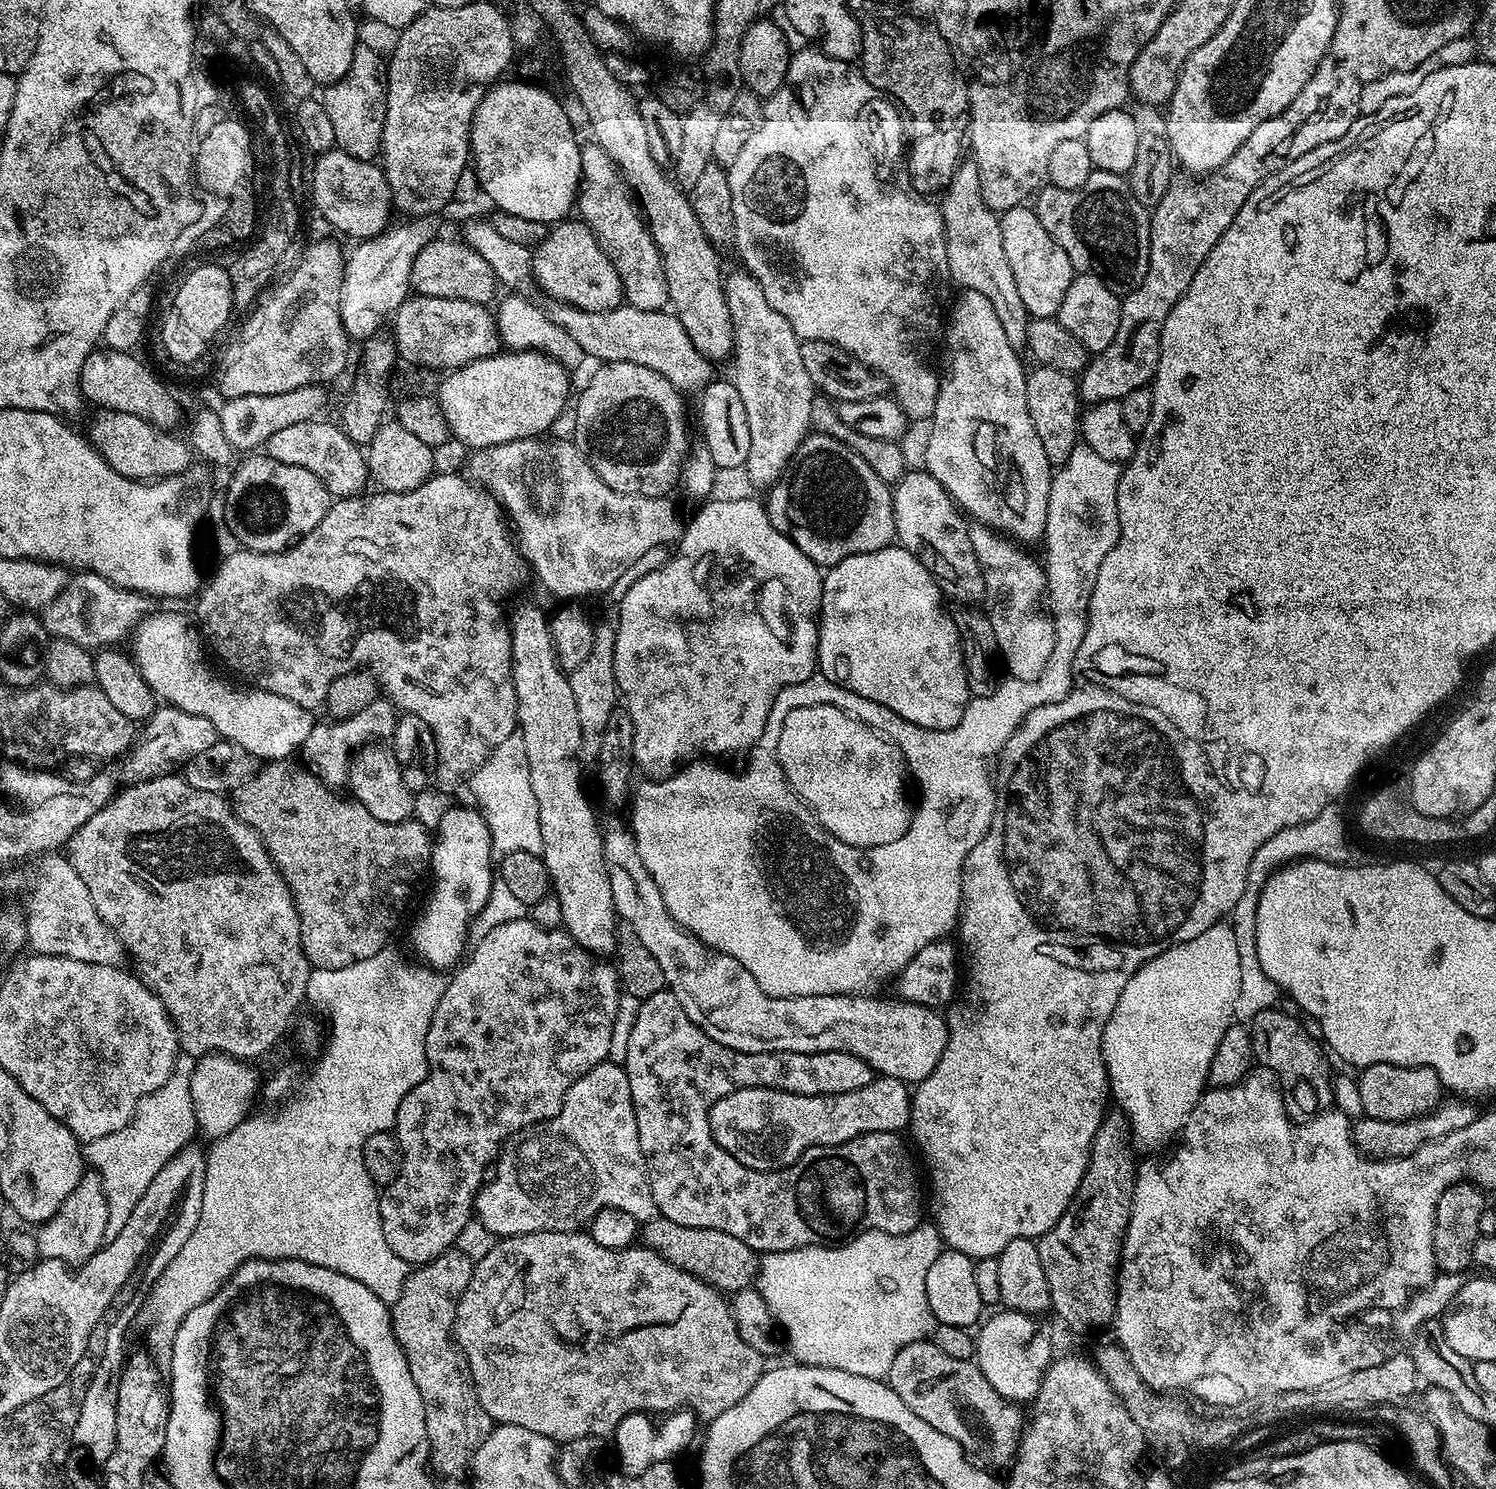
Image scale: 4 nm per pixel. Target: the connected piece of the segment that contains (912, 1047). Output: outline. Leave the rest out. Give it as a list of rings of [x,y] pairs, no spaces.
[[[606,820],[602,826],[602,835],[603,858],[606,862],[606,870],[610,877],[611,893],[614,896],[617,917],[623,923],[630,925],[634,932],[638,934],[638,938],[641,939],[642,946],[645,946],[646,950],[649,950],[650,954],[657,959],[658,966],[661,967],[667,991],[670,991],[678,999],[678,1004],[682,1006],[682,1010],[685,1011],[686,1016],[690,1018],[699,1029],[702,1029],[704,1033],[709,1034],[710,1038],[714,1039],[714,1042],[726,1046],[727,1049],[746,1054],[778,1052],[800,1054],[834,1052],[850,1053],[852,1056],[860,1057],[866,1061],[877,1075],[898,1078],[899,1081],[907,1084],[920,1083],[933,1072],[934,1066],[936,1066],[941,1060],[942,1052],[948,1045],[949,1038],[947,1019],[937,1009],[927,1008],[923,1004],[915,1004],[912,1001],[902,1001],[898,998],[893,998],[893,1000],[880,1000],[872,997],[872,994],[769,996],[764,990],[762,990],[761,984],[757,979],[754,978],[754,976],[750,974],[750,972],[746,970],[736,958],[732,955],[726,955],[715,950],[710,952],[708,946],[701,943],[701,941],[688,931],[688,929],[681,929],[677,921],[673,919],[672,915],[666,910],[665,903],[662,902],[662,894],[658,889],[658,884],[654,882],[653,876],[648,870],[646,870],[645,863],[642,862],[641,855],[637,852],[635,835],[630,833],[629,827],[627,830],[625,824],[620,820],[610,820],[608,822]]]

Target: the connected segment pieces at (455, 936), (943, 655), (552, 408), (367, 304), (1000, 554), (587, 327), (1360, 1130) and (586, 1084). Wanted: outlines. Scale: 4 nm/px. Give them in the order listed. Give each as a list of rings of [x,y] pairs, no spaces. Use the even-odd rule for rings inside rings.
[[[475,807],[448,808],[441,814],[440,829],[434,832],[430,865],[430,876],[433,876],[436,881],[432,884],[432,893],[428,896],[428,905],[425,906],[424,913],[417,918],[416,925],[412,928],[412,948],[424,959],[421,961],[427,967],[433,970],[445,970],[444,968],[448,967],[451,969],[465,955],[464,943],[468,940],[468,928],[470,932],[477,914],[484,909],[490,898],[490,890],[494,883],[494,860],[492,864],[492,859],[494,859],[492,835],[484,815]]]
[[[889,546],[866,554],[854,554],[838,562],[833,568],[823,573],[820,585],[820,615],[818,617],[820,637],[816,651],[819,675],[833,680],[836,684],[841,684],[846,690],[854,690],[854,694],[862,694],[862,698],[870,698],[870,702],[878,702],[886,706],[886,710],[894,710],[894,714],[906,718],[906,722],[914,726],[922,726],[930,730],[950,730],[958,726],[970,699],[966,674],[966,649],[961,643],[958,626],[954,626],[952,616],[944,609],[944,604],[946,605],[945,597],[940,587],[937,586],[936,579],[926,570],[926,566],[922,566],[922,562],[914,554],[910,554],[899,546]]]
[[[501,350],[494,356],[470,362],[461,368],[453,368],[440,384],[438,399],[442,406],[442,414],[446,416],[449,433],[456,436],[468,447],[477,450],[496,447],[499,444],[512,443],[528,437],[539,437],[560,415],[564,407],[569,407],[568,376],[569,369],[564,368],[554,358],[541,352],[514,352]]]
[[[424,220],[413,224],[396,224],[368,240],[359,241],[356,252],[349,251],[344,263],[344,281],[340,287],[340,317],[353,341],[364,342],[375,337],[380,323],[387,321],[396,307],[409,299],[408,279],[418,250],[428,245],[434,232]]]
[[[969,527],[970,542],[974,546],[974,554],[978,558],[980,568],[984,571],[984,598],[983,607],[986,609],[986,624],[996,639],[996,652],[1006,669],[1007,675],[1013,680],[1034,682],[1048,668],[1050,654],[1056,645],[1056,631],[1052,620],[1047,615],[1028,616],[1036,608],[1036,603],[1041,603],[1046,592],[1046,568],[1028,552],[1023,552],[1019,543],[1013,542],[1009,537],[987,527]]]
[[[559,302],[552,307],[548,312],[551,319],[556,325],[563,326],[587,357],[598,358],[597,361],[601,363],[635,362],[647,366],[666,377],[684,394],[703,391],[705,385],[714,378],[713,363],[693,346],[681,320],[671,311],[644,311],[629,304],[600,312],[584,311]]]
[[[1444,1098],[1427,1116],[1398,1122],[1364,1116],[1357,1124],[1355,1121],[1351,1125],[1352,1140],[1360,1145],[1360,1151],[1369,1158],[1391,1160],[1394,1156],[1409,1156],[1438,1138],[1446,1138],[1446,1134],[1454,1134],[1454,1130],[1462,1130],[1462,1126],[1470,1126],[1470,1122],[1474,1122],[1478,1115],[1478,1108],[1472,1104],[1475,1103],[1468,1098]]]
[[[613,1062],[594,1066],[572,1083],[558,1115],[509,1136],[495,1161],[490,1184],[491,1180],[492,1192],[481,1190],[476,1193],[474,1216],[497,1238],[535,1232],[575,1232],[583,1229],[604,1208],[626,1210],[626,1214],[638,1222],[647,1222],[657,1215],[646,1158],[638,1142],[638,1122],[634,1118],[630,1082],[623,1067]]]

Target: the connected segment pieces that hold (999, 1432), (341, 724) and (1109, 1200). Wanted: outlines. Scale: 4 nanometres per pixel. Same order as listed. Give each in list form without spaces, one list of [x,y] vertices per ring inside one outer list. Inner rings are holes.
[[[923,1339],[900,1350],[890,1366],[886,1383],[894,1390],[894,1394],[898,1394],[898,1398],[902,1398],[902,1402],[906,1402],[906,1406],[910,1406],[910,1410],[914,1410],[914,1414],[918,1414],[918,1418],[922,1418],[922,1422],[930,1422],[930,1426],[946,1434],[946,1438],[954,1438],[954,1442],[958,1442],[958,1446],[962,1446],[977,1465],[988,1470],[1000,1470],[996,1468],[1007,1469],[1015,1460],[1020,1433],[1024,1431],[1026,1423],[1025,1413],[1020,1413],[1022,1408],[1019,1403],[1006,1400],[994,1390],[976,1362],[950,1358],[950,1354],[942,1354],[936,1344]]]
[[[377,698],[365,709],[358,710],[352,716],[337,719],[332,724],[313,723],[310,730],[310,742],[305,742],[302,752],[310,752],[310,759],[306,761],[307,767],[316,773],[316,777],[329,788],[336,790],[347,785],[348,767],[352,761],[352,754],[357,748],[366,744],[383,741],[391,737],[398,719],[398,712],[387,699]]]
[[[1119,1110],[1105,1115],[1092,1139],[1092,1149],[1088,1155],[1086,1174],[1070,1202],[1070,1206],[1058,1218],[1058,1222],[1044,1236],[1039,1237],[1036,1249],[1042,1258],[1042,1270],[1052,1299],[1051,1311],[1060,1315],[1064,1324],[1069,1324],[1076,1332],[1088,1332],[1091,1328],[1104,1328],[1113,1323],[1116,1315],[1116,1273],[1120,1270],[1120,1251],[1124,1245],[1126,1226],[1132,1213],[1132,1199],[1136,1185],[1138,1159],[1132,1153],[1134,1137],[1128,1117]]]

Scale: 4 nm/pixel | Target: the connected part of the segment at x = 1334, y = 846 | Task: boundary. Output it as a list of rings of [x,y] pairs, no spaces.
[[[1329,806],[1322,810],[1310,822],[1302,822],[1294,826],[1286,826],[1278,830],[1258,850],[1254,850],[1254,858],[1250,862],[1246,890],[1242,898],[1233,906],[1230,913],[1230,923],[1234,930],[1234,942],[1238,942],[1238,966],[1242,969],[1242,982],[1238,986],[1238,1002],[1234,1002],[1234,1017],[1243,1025],[1251,1025],[1252,1020],[1259,1012],[1266,1012],[1277,1007],[1276,999],[1282,996],[1276,983],[1262,970],[1262,962],[1258,960],[1258,946],[1256,945],[1256,927],[1258,926],[1258,902],[1264,883],[1273,872],[1281,869],[1292,861],[1307,857],[1309,854],[1323,854],[1333,862],[1347,861],[1348,856],[1348,828],[1344,825],[1344,816]]]

